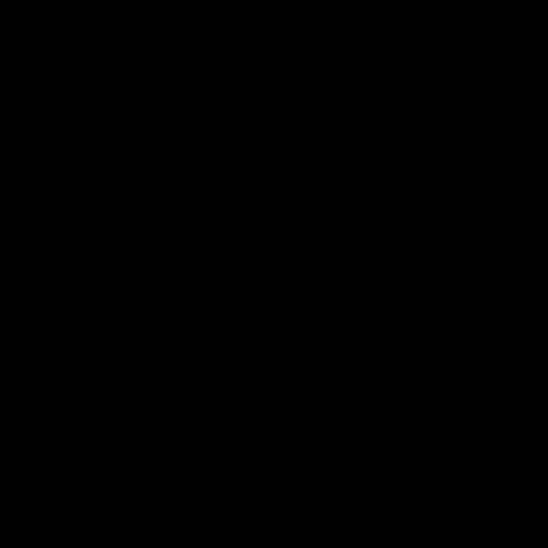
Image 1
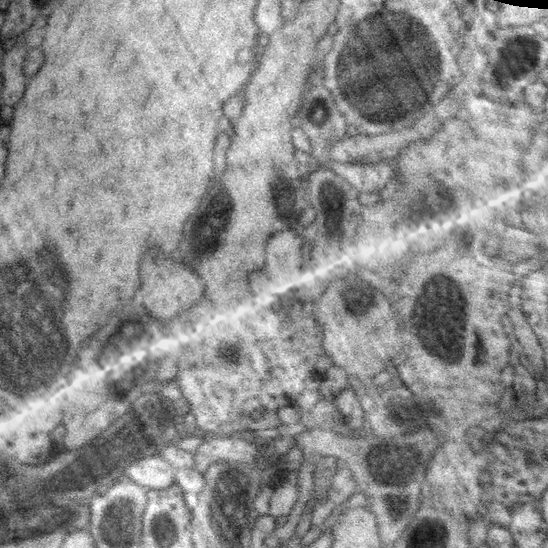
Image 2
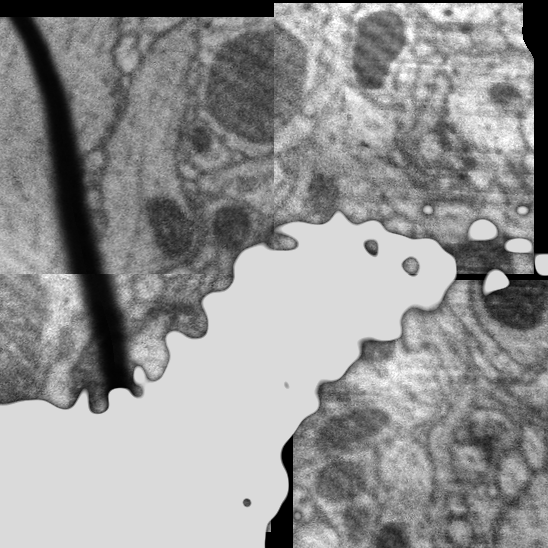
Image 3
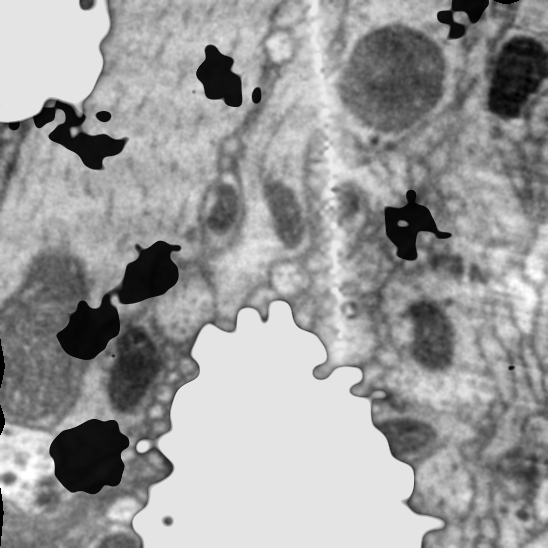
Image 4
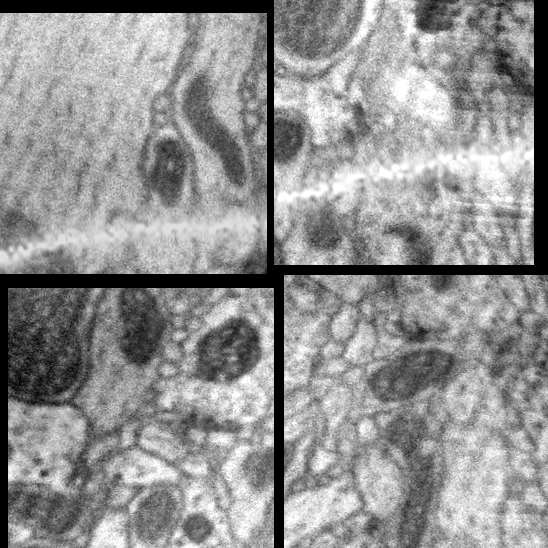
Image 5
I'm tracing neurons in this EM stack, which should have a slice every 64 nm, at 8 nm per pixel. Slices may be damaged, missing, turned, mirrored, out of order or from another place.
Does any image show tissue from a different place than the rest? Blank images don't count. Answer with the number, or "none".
none

